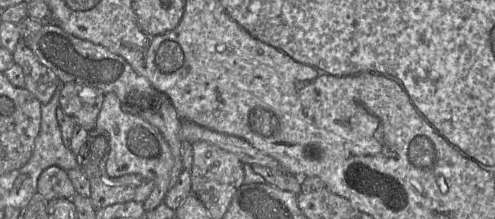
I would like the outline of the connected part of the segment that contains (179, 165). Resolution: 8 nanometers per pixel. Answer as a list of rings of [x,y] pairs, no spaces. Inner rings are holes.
[[[158,93],[154,103],[137,113],[155,127],[171,150],[174,166],[170,174],[170,188],[175,185],[183,171],[182,144],[179,138],[180,117],[166,94]]]

